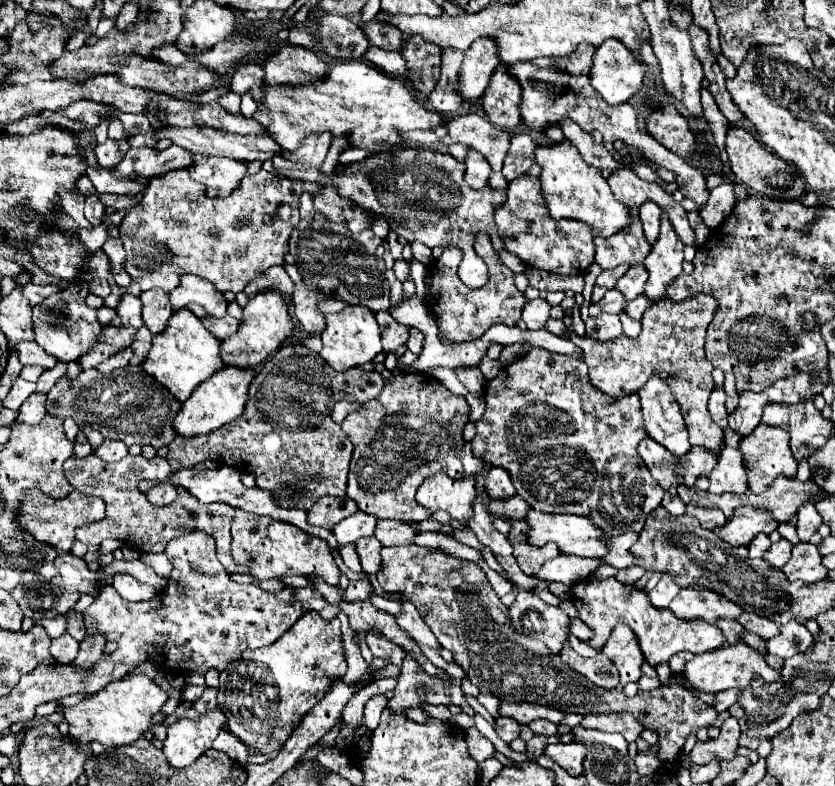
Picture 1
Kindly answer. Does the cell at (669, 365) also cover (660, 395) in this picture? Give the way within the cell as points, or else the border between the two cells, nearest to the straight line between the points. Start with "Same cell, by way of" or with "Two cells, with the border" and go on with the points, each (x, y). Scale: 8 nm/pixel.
Two cells, with the border (649, 373), (658, 375), (669, 385), (675, 401), (679, 403), (681, 408), (688, 431), (688, 440), (692, 446)

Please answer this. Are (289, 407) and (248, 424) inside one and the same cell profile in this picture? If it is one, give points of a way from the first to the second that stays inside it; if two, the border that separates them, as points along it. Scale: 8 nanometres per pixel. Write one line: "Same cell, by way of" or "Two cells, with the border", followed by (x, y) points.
Same cell, by way of (265, 414)

